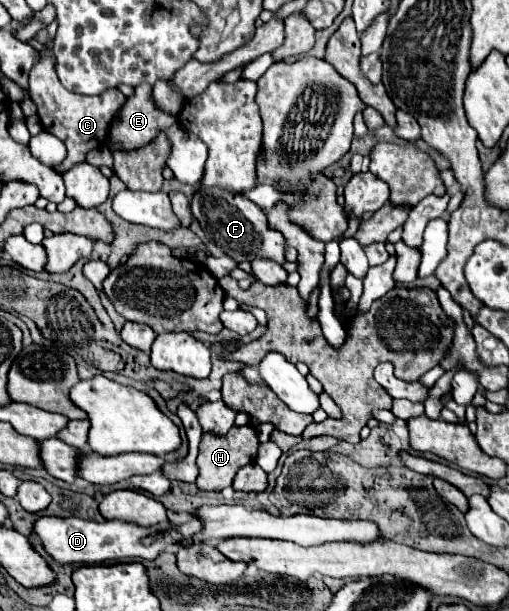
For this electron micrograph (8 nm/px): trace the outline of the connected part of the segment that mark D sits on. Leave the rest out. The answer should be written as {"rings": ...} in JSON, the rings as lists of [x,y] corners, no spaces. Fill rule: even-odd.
{"rings":[[[41,517],[35,523],[35,535],[43,541],[45,549],[51,553],[51,557],[59,563],[77,563],[77,565],[95,565],[95,563],[103,563],[103,561],[117,561],[117,559],[133,559],[133,557],[141,557],[141,559],[157,559],[159,553],[163,553],[169,545],[177,545],[183,539],[191,539],[193,533],[197,533],[201,529],[201,523],[197,519],[187,521],[179,527],[179,531],[175,529],[175,523],[167,521],[161,525],[151,525],[151,527],[141,527],[137,523],[125,523],[125,521],[87,521],[87,519],[79,519],[79,517],[67,517],[67,519],[59,519],[59,517]],[[151,537],[153,541],[149,545],[143,543],[143,539]]]}

